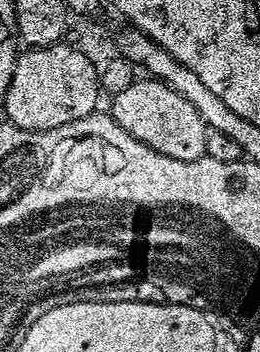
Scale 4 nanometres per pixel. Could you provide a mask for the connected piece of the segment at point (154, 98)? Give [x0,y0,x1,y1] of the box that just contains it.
[112,79,207,160]

